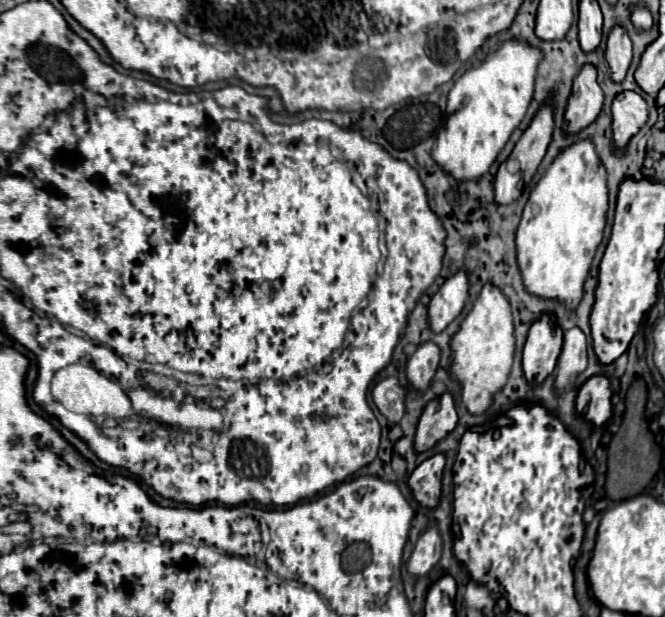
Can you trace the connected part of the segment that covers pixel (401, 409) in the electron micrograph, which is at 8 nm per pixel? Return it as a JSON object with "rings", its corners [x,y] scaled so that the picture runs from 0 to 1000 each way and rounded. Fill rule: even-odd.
{"rings":[[[586,609],[577,613],[574,619],[568,619],[559,632],[559,645],[562,655],[568,658],[568,665],[580,674],[580,677],[595,677],[595,684],[605,681],[608,668],[611,668],[611,632],[602,626],[602,616]]]}

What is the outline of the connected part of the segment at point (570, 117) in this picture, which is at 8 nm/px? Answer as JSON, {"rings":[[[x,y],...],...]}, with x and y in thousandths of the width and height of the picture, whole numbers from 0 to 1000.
{"rings":[[[878,104],[872,120],[863,126],[863,143],[851,175],[851,211],[869,214],[890,201],[902,185],[908,149],[899,136],[899,113],[890,104]]]}

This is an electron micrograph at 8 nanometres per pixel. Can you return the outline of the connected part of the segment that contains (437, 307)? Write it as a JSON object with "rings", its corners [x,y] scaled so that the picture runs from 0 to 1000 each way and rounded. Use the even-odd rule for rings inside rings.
{"rings":[[[689,438],[650,480],[644,496],[647,528],[653,538],[665,538],[698,499],[704,486],[704,444],[701,438]]]}

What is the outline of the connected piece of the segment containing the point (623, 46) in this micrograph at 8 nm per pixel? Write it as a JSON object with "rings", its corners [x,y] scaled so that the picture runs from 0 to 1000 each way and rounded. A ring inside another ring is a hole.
{"rings":[[[926,39],[914,58],[911,97],[920,110],[920,130],[935,133],[941,123],[941,113],[950,100],[950,65],[947,65],[941,45],[932,39]]]}

